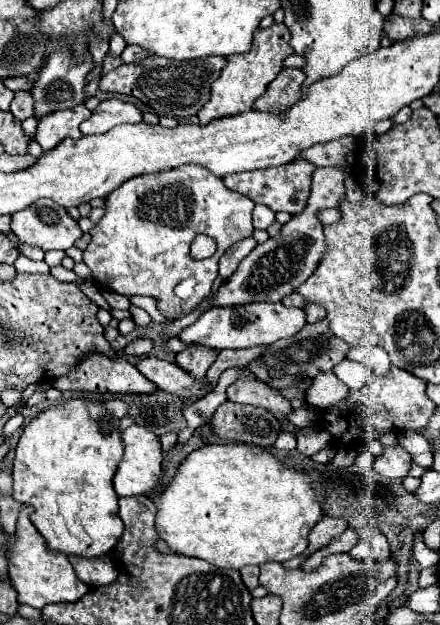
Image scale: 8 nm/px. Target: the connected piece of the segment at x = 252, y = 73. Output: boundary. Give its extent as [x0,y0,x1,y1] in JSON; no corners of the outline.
[198,24,294,124]

